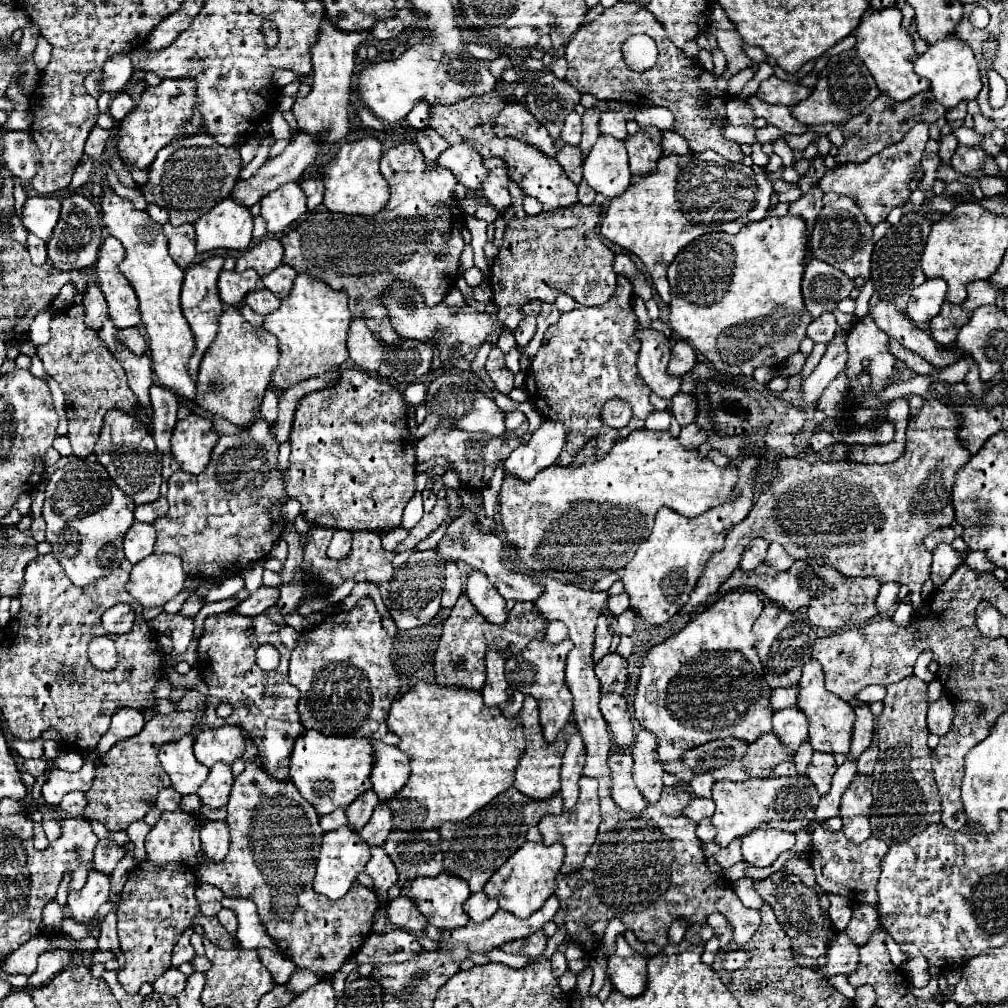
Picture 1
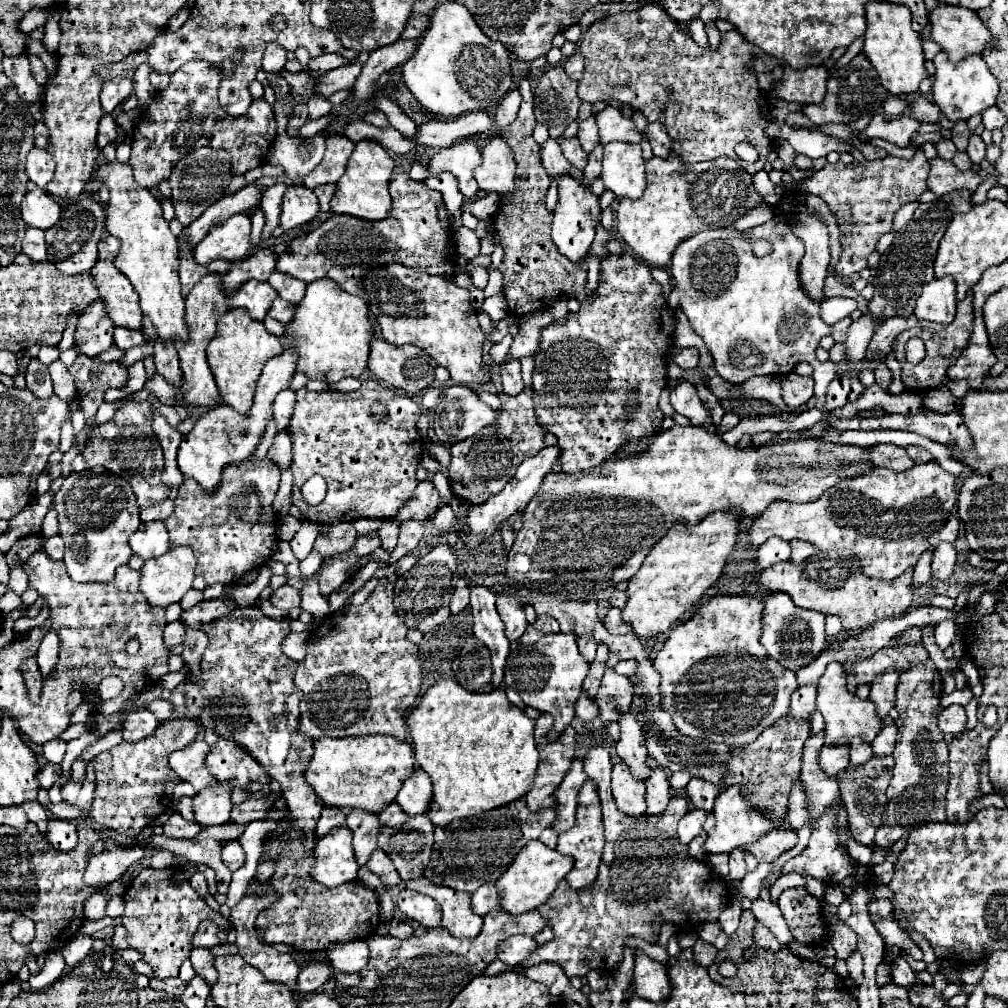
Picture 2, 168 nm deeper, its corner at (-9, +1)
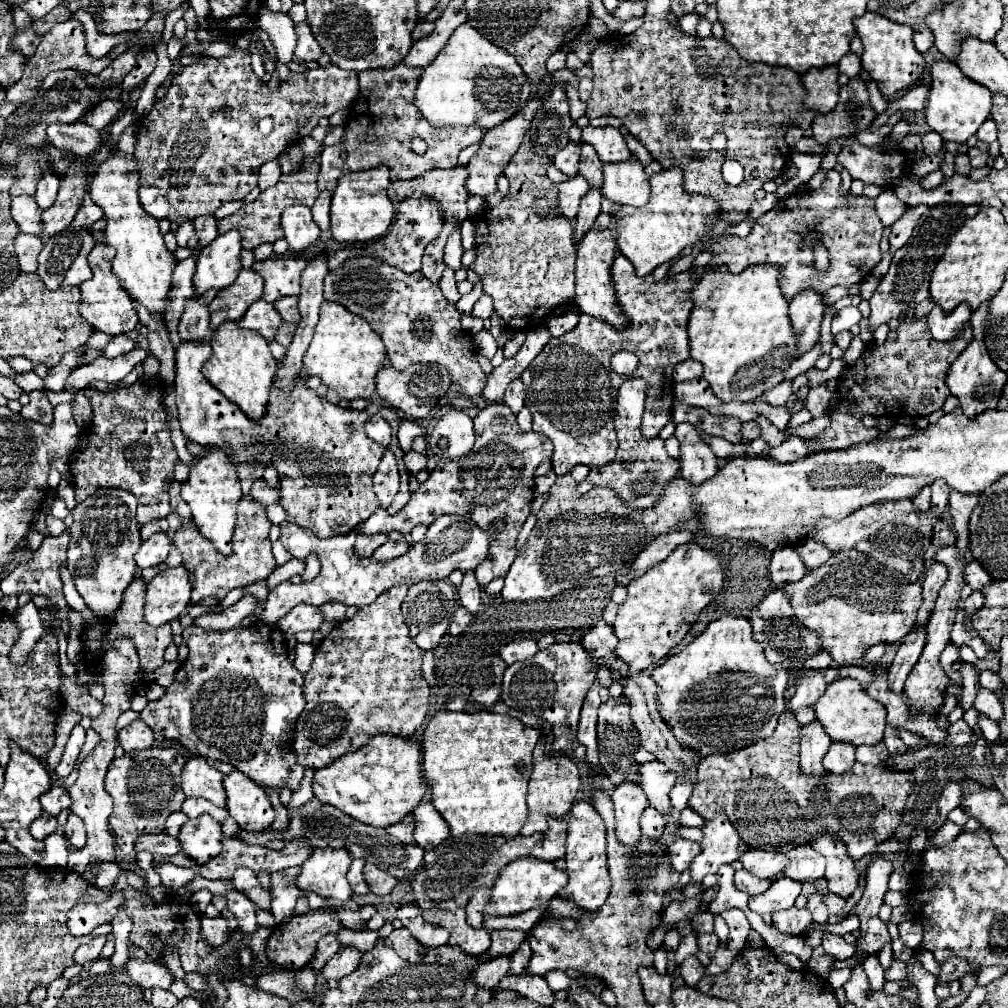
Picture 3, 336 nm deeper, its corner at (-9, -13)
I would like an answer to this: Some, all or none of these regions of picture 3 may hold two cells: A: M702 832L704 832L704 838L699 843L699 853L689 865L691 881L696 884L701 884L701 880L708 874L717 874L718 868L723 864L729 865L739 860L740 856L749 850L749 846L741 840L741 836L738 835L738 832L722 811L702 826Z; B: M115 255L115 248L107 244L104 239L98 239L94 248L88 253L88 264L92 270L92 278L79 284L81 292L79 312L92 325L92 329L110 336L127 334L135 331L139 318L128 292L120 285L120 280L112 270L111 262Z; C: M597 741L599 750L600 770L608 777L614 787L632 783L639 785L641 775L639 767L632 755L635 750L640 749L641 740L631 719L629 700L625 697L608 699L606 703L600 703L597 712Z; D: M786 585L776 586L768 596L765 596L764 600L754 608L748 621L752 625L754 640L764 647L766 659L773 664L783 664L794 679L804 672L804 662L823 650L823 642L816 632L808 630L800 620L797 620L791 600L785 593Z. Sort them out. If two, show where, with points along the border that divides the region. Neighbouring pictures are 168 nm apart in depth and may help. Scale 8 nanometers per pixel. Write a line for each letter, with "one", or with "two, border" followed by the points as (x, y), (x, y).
A: one
B: one
C: one
D: one

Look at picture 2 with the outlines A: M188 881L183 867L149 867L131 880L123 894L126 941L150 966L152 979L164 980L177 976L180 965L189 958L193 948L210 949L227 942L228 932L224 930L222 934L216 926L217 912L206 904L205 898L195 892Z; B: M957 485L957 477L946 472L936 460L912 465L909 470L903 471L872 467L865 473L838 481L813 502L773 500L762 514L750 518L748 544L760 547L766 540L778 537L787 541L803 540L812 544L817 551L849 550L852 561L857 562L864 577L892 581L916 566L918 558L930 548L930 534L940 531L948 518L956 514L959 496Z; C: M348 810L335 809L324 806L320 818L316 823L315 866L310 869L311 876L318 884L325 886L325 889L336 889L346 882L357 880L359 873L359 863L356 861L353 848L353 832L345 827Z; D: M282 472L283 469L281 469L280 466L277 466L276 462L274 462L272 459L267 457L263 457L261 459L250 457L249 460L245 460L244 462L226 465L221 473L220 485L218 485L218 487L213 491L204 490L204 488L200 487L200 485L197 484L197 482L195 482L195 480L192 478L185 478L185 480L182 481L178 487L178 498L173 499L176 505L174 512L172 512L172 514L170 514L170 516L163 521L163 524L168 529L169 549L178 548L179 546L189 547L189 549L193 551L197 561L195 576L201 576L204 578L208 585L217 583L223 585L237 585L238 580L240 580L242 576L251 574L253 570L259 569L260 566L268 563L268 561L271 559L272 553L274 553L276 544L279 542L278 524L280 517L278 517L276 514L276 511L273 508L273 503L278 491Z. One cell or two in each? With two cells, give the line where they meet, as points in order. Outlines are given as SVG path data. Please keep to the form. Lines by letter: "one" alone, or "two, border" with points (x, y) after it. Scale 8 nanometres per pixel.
A: two, border (214, 920), (203, 920), (197, 926), (191, 940), (193, 947)
B: one
C: two, border (344, 827), (335, 827), (316, 839)
D: one

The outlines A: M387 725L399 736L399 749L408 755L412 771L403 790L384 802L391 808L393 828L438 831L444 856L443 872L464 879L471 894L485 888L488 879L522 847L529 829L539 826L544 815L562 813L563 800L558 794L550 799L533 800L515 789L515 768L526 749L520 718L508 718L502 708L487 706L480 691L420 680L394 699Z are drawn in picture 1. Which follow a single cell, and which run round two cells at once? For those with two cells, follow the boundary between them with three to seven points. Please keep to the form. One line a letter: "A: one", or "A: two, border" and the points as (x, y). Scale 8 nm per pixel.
A: two, border (513, 786), (495, 796), (467, 818), (445, 821), (436, 830)

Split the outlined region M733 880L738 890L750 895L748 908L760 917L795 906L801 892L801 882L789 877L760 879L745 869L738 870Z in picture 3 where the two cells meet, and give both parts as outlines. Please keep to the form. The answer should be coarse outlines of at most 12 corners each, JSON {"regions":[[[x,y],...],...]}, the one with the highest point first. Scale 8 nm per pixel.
{"regions":[[[738,870],[735,887],[750,897],[766,893],[775,879],[760,879]],[[777,876],[769,891],[749,898],[760,917],[795,906],[801,882]]]}

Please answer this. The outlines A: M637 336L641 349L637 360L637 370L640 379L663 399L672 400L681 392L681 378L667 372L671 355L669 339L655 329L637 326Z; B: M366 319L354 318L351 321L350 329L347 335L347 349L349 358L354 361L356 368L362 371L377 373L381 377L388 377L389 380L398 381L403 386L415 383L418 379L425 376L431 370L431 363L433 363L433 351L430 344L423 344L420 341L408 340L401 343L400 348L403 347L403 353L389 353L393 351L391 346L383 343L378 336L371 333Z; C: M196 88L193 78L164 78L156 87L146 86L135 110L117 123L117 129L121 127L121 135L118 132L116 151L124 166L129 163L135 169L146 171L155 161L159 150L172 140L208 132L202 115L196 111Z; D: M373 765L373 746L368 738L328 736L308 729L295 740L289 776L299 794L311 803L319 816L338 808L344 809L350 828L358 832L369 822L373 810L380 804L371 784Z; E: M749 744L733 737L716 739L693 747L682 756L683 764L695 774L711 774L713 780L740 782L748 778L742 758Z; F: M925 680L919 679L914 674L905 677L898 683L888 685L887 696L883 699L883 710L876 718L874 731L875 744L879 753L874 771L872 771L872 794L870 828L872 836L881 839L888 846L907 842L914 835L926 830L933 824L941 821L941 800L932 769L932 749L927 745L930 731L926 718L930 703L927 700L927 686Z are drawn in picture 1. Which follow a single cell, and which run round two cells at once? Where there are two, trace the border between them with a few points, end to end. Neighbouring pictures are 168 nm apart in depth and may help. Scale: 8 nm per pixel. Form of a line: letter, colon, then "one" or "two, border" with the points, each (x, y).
A: one
B: one
C: one
D: two, border (371, 787), (355, 798), (344, 809)
E: one
F: one

